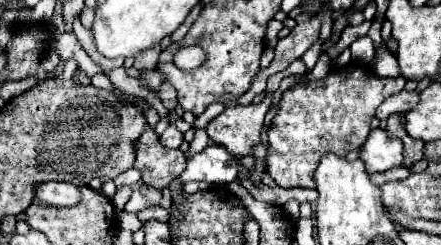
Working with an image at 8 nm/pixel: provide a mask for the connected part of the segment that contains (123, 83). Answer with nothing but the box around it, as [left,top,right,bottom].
[107,67,167,117]

